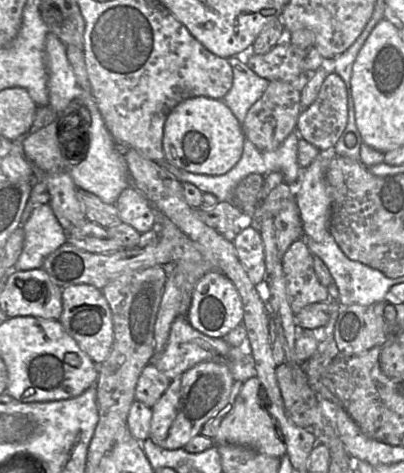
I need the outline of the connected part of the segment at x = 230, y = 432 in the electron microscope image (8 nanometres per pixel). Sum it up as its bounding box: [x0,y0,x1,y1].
[213,376,286,457]

